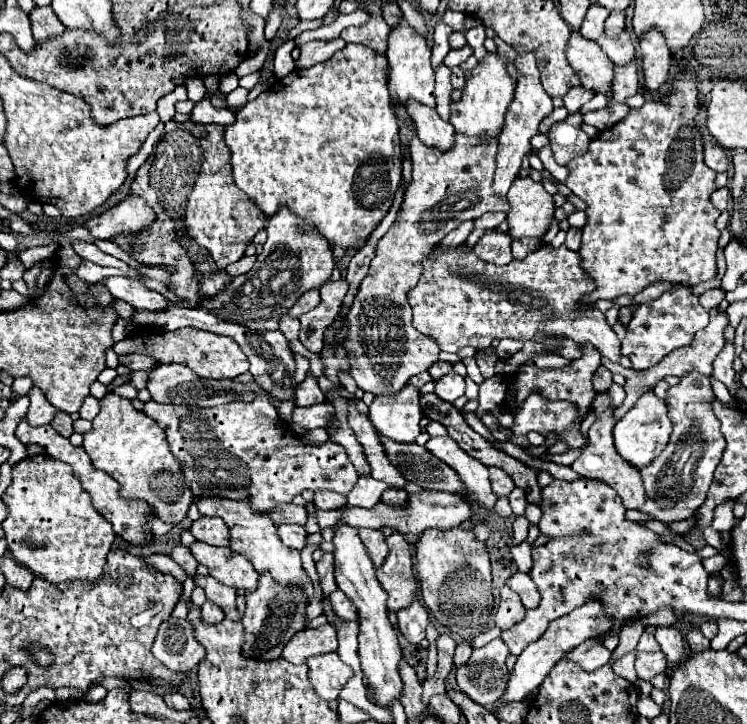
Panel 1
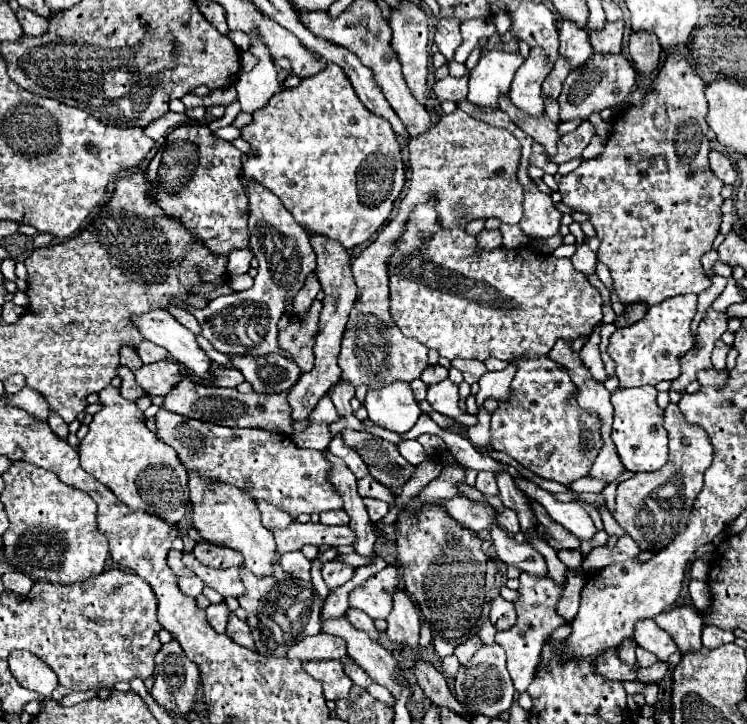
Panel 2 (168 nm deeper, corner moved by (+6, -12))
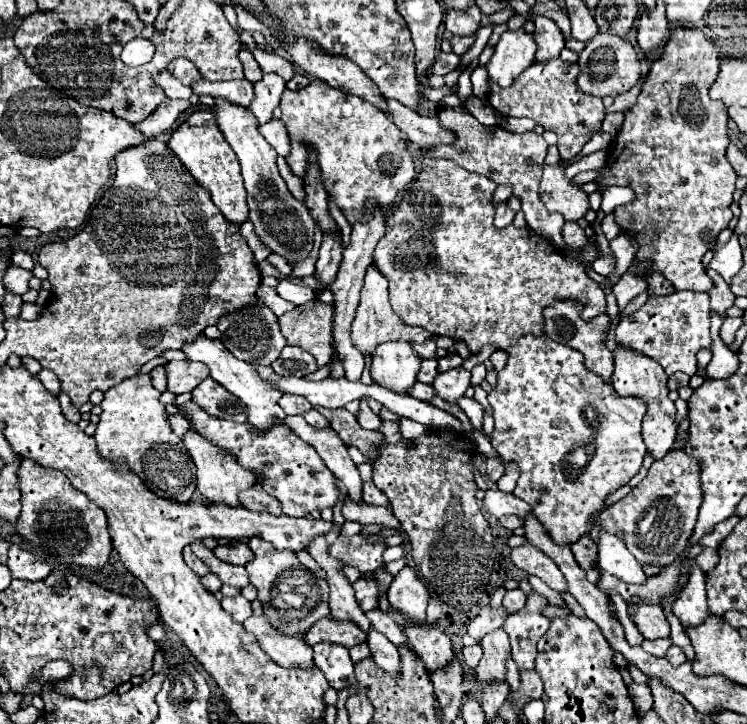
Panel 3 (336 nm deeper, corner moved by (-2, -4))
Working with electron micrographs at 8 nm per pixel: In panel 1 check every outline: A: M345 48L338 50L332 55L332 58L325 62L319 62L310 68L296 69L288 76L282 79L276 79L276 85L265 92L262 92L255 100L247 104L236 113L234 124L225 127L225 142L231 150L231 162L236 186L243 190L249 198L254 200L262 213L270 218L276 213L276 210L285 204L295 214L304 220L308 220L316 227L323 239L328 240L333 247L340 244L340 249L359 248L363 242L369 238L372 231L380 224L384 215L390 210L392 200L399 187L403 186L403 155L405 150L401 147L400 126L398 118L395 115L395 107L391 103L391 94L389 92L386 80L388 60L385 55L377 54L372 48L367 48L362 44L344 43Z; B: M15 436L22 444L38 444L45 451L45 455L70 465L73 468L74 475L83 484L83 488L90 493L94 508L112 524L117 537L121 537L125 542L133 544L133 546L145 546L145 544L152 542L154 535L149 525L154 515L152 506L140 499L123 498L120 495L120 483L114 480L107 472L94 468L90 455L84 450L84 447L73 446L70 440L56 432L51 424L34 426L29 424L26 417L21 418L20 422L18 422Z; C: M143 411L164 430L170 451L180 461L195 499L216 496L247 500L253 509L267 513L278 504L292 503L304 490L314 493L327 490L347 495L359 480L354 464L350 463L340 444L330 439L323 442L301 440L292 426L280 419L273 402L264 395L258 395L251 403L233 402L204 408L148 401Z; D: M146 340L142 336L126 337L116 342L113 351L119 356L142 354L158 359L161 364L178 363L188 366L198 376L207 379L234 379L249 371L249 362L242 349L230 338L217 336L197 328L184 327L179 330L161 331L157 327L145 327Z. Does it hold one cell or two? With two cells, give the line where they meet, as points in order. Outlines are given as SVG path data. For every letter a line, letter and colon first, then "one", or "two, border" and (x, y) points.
A: one
B: one
C: one
D: one

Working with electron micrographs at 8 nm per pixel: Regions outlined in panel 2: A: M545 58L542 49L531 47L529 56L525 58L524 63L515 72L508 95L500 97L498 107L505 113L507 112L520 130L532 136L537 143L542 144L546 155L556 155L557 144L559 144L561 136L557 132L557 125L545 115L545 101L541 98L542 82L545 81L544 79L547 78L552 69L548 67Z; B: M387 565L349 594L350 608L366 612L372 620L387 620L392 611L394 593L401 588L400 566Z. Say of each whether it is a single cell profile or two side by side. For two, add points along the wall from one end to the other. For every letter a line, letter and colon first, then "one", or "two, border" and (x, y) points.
A: two, border (508, 95), (508, 99), (525, 114), (531, 116), (544, 115)
B: one

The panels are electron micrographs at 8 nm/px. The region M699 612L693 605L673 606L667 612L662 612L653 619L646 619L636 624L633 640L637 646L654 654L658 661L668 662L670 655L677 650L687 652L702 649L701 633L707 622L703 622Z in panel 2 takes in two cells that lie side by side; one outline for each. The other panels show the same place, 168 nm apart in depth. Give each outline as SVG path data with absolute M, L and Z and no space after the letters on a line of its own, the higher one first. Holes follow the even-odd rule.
M693 605L673 606L667 612L655 616L654 621L668 632L682 654L702 649L701 633L707 622L703 622Z
M646 619L636 624L633 636L634 643L654 654L658 661L668 662L670 655L677 650L672 636L665 632L654 619Z

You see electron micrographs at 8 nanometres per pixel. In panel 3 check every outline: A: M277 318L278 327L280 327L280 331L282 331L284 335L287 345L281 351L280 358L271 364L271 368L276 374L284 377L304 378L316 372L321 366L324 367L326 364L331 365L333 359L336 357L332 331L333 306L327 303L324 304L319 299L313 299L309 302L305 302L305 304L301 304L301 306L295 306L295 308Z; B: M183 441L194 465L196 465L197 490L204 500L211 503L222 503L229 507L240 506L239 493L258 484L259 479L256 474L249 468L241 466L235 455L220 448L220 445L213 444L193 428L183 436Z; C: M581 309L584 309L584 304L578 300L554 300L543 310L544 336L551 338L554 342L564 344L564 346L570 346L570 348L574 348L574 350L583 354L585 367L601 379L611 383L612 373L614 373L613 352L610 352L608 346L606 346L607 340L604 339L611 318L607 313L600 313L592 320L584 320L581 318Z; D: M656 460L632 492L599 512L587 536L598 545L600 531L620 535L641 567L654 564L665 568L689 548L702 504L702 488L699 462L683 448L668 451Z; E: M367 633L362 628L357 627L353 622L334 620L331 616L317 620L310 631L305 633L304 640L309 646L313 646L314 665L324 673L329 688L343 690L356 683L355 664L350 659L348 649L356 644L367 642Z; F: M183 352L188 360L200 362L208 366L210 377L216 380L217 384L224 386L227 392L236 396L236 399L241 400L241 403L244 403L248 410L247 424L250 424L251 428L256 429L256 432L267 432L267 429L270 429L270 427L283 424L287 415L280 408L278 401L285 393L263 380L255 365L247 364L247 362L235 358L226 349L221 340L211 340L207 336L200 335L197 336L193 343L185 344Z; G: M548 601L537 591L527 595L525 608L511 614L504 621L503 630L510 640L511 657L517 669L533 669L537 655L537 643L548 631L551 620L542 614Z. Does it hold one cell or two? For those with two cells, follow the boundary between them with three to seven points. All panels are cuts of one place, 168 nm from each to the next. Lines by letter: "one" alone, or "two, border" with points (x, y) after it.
A: two, border (287, 345), (298, 345), (305, 349), (314, 358), (318, 367)
B: one
C: one
D: one
E: two, border (313, 647), (320, 641), (331, 641), (347, 649)
F: one
G: one

